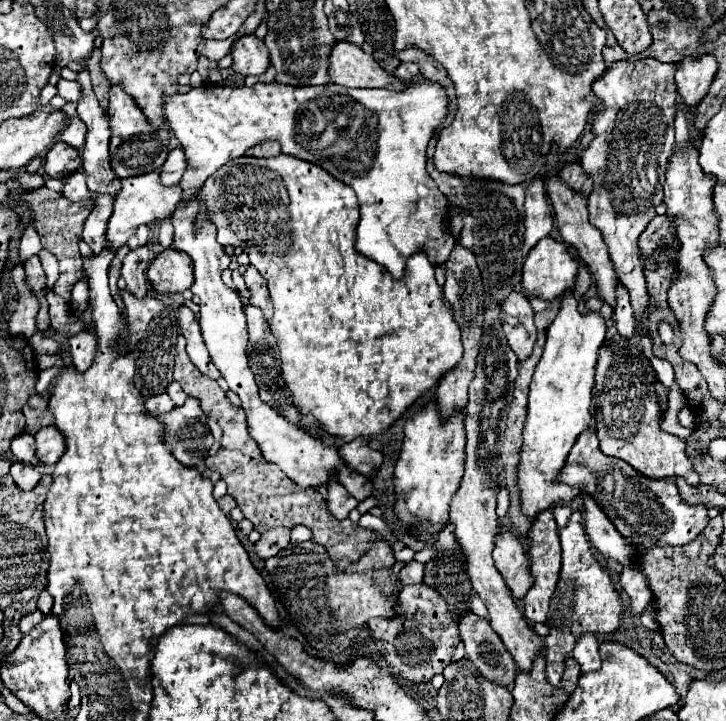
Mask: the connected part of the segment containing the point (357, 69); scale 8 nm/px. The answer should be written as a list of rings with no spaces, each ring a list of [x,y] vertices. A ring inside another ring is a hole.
[[[337,41],[331,49],[327,75],[331,83],[343,87],[385,87],[401,91],[405,81],[389,75],[371,55],[349,41]]]

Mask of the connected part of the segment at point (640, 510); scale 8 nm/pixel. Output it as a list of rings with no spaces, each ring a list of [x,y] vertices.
[[[587,429],[577,437],[555,481],[577,487],[581,493],[591,495],[617,527],[617,531],[625,539],[643,545],[643,549],[647,549],[647,545],[687,545],[709,523],[707,507],[683,501],[675,481],[651,481],[651,477],[635,473],[635,469],[631,469],[631,465],[627,465],[625,461],[601,453],[593,429]]]

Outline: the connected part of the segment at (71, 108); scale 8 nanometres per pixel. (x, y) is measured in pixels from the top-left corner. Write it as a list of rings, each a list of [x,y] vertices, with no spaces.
[[[67,101],[62,110],[67,113],[69,121],[67,121],[67,125],[65,125],[65,129],[63,129],[63,133],[61,133],[59,139],[65,141],[65,143],[69,143],[69,145],[75,147],[75,149],[83,149],[83,141],[85,141],[87,127],[83,125],[83,121],[79,119],[79,115],[77,115],[77,111],[75,111],[75,103]]]

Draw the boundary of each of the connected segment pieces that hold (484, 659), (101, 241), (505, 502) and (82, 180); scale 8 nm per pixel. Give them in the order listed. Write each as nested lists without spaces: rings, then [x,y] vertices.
[[[469,611],[461,617],[459,629],[465,643],[467,659],[475,663],[481,675],[499,685],[511,685],[517,673],[517,665],[507,653],[499,635],[491,629],[489,621]]]
[[[95,193],[91,197],[91,201],[93,201],[95,209],[91,209],[87,221],[83,223],[83,241],[91,247],[93,253],[99,253],[105,247],[105,229],[107,229],[109,217],[111,217],[113,197]]]
[[[501,489],[497,495],[497,515],[503,519],[507,515],[507,509],[510,507],[509,489]]]
[[[77,171],[71,174],[65,183],[65,187],[63,187],[62,195],[65,195],[71,202],[79,202],[90,198],[92,192],[87,187],[85,173]]]

